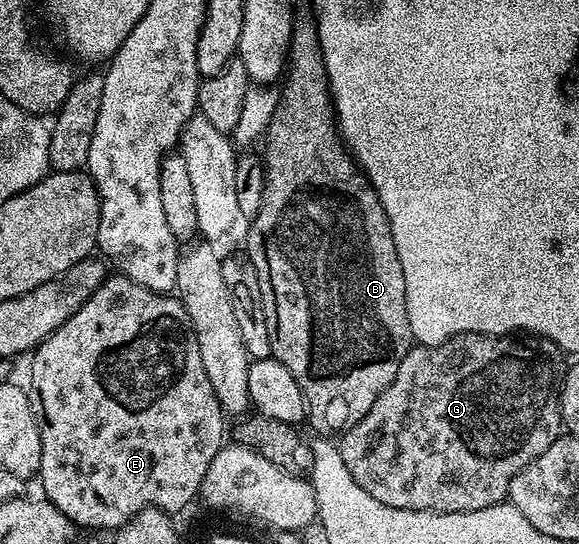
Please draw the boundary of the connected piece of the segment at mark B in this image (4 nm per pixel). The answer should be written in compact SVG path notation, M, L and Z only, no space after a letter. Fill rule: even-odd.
M290 43L290 52L288 54L288 68L284 73L284 82L286 86L280 89L280 96L278 99L278 106L274 109L274 118L270 120L268 130L264 135L264 142L266 141L266 186L262 189L262 200L257 202L256 212L253 214L252 220L250 221L250 235L254 238L254 253L255 258L266 256L266 267L270 275L268 279L263 279L260 283L260 295L264 299L264 315L268 319L268 339L270 340L270 356L275 357L280 363L284 363L284 367L288 367L288 371L292 371L292 379L296 379L296 383L300 383L300 391L304 395L306 400L306 412L308 414L308 425L311 425L315 430L313 431L318 435L341 435L346 432L347 429L351 429L356 423L360 423L368 411L372 411L372 403L376 403L376 399L380 399L380 395L387 389L392 383L392 379L396 379L396 371L400 371L400 363L404 363L404 355L408 355L408 351L412 347L414 336L410 330L410 324L408 323L408 307L406 306L406 292L404 291L404 267L400 267L400 255L396 255L396 243L392 239L392 227L388 223L388 215L384 211L384 207L380 203L378 193L367 181L365 173L358 168L358 162L354 160L353 156L348 152L347 146L344 144L339 132L338 122L336 120L336 114L334 111L334 103L330 95L330 80L326 74L326 68L324 67L324 59L322 58L322 48L316 47L316 55L296 55L296 43ZM258 213L270 213L266 215L266 225L262 225L262 219Z

